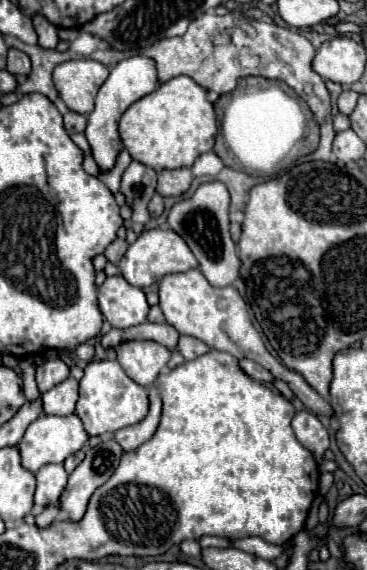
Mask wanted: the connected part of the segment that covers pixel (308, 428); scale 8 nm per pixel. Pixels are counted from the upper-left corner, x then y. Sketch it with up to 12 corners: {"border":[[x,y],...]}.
{"border":[[311,412],[291,422],[297,440],[321,462],[329,448],[325,426]]}

